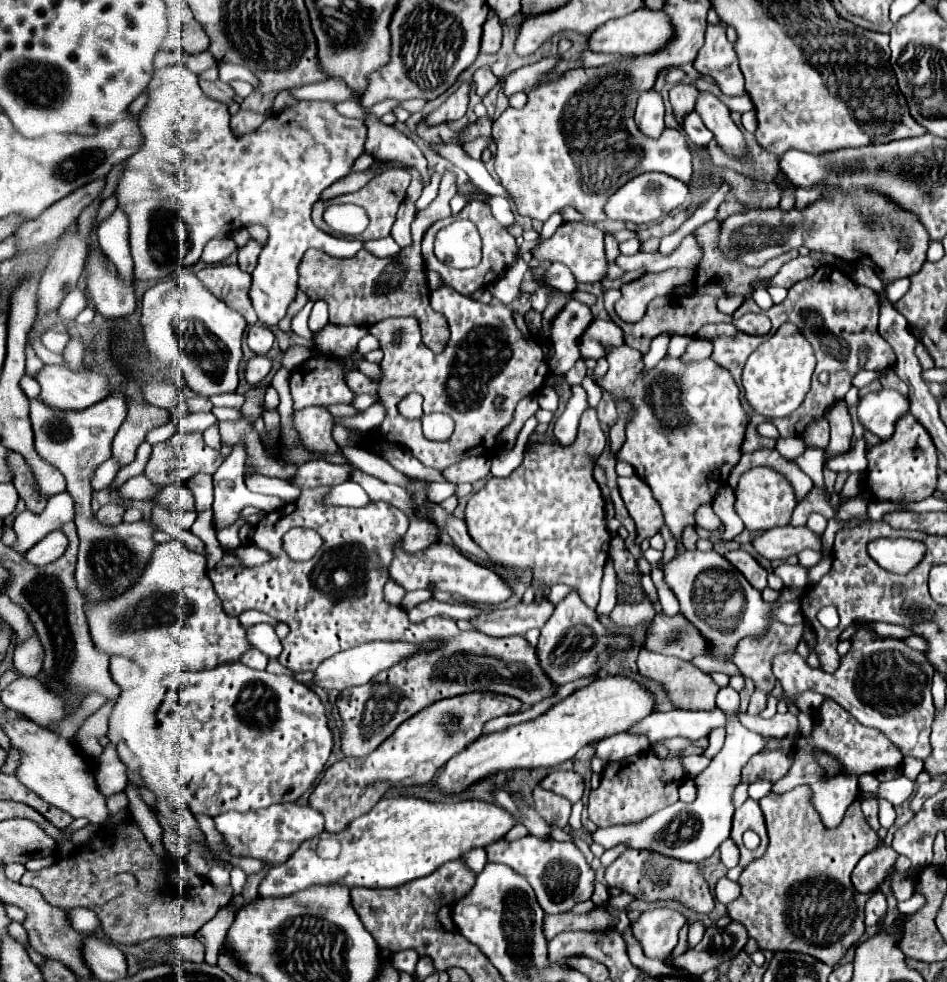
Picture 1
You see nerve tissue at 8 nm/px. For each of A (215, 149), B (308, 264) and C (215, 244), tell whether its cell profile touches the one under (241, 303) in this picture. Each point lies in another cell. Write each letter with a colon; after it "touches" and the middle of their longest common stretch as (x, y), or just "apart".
A: touches (250, 299)
B: apart
C: touches (212, 264)

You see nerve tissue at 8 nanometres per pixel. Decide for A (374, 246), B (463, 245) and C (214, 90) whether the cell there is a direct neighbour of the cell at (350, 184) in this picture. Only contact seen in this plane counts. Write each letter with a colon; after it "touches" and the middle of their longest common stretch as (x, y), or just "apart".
A: apart
B: apart
C: apart

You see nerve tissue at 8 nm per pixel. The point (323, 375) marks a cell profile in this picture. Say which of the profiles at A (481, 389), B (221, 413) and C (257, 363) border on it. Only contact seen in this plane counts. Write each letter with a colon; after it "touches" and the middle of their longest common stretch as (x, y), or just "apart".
A: touches (348, 384)
B: apart
C: apart

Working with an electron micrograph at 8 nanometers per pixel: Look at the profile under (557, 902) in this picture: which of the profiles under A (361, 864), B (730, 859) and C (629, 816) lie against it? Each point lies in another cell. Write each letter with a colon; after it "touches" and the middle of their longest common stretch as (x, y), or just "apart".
A: touches (493, 842)
B: apart
C: apart

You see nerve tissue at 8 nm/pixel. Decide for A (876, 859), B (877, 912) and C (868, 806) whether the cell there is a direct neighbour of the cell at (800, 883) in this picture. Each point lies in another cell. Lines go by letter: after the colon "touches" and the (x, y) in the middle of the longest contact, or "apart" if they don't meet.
A: touches (853, 869)
B: touches (864, 910)
C: touches (865, 817)

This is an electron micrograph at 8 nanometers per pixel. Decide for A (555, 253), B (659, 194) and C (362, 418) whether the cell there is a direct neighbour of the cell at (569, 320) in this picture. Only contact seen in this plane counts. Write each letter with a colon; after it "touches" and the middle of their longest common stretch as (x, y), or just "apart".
A: apart
B: apart
C: apart

